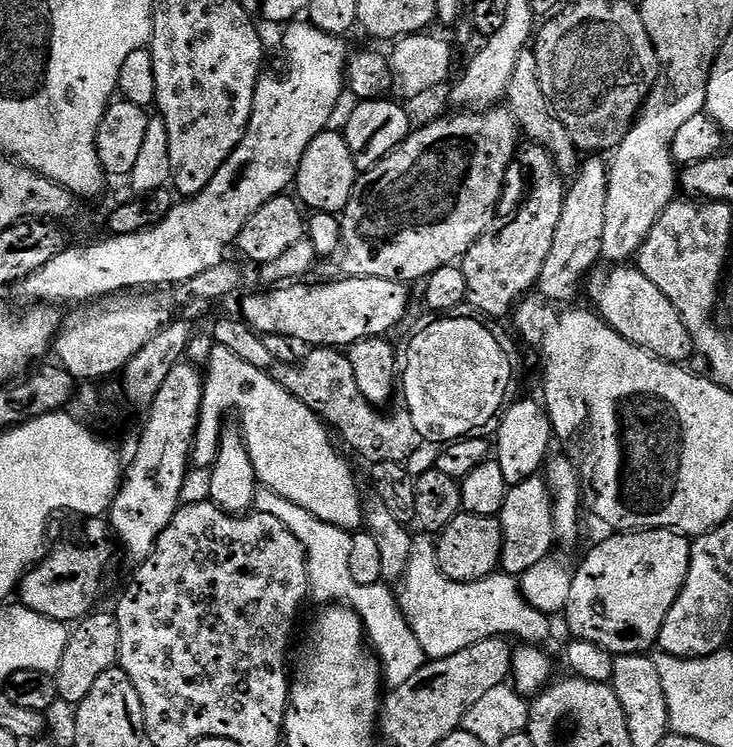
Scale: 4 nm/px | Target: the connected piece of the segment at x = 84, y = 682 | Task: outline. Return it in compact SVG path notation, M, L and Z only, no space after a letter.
M93 611L91 616L85 616L69 631L66 650L62 654L62 662L58 662L56 671L56 695L69 706L75 706L90 694L94 682L98 682L101 674L106 670L117 667L120 659L120 635L118 634L118 622L111 611Z

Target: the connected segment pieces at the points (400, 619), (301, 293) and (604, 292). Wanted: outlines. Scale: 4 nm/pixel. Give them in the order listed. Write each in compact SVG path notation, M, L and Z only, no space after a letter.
M261 487L256 493L255 511L262 514L270 514L298 538L300 545L304 547L304 553L308 555L308 583L310 596L314 601L321 600L321 605L328 606L333 602L347 602L355 611L359 612L364 622L365 631L370 637L370 642L376 646L375 653L382 661L386 669L386 680L392 688L402 686L402 682L410 682L418 670L422 670L426 663L426 657L418 638L414 638L414 630L404 617L404 611L400 608L397 593L392 590L380 592L379 587L363 588L350 578L350 546L353 533L346 528L339 528L333 524L322 522L314 518L302 506L274 494L266 487Z
M344 276L339 279L329 284L292 282L266 290L270 292L256 292L245 298L239 315L243 323L265 337L285 336L287 340L301 340L312 348L341 350L366 338L387 337L391 328L403 322L408 312L409 285L365 276Z
M599 265L589 273L586 292L587 288L600 318L631 344L672 363L684 364L690 356L693 357L694 342L680 313L666 294L636 266Z

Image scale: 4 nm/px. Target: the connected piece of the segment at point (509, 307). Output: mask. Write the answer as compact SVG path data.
M536 146L524 164L532 171L532 189L528 197L509 220L487 228L462 258L468 287L467 303L488 316L504 316L508 311L509 315L531 293L528 291L537 287L546 254L550 254L550 246L554 246L558 218L562 218L566 180L563 180L565 177L555 157L547 148Z

